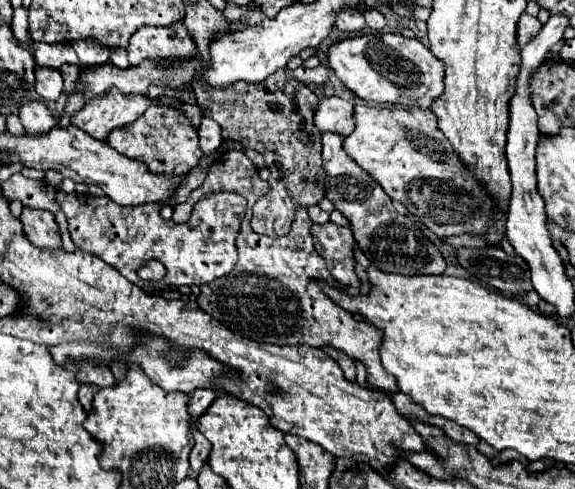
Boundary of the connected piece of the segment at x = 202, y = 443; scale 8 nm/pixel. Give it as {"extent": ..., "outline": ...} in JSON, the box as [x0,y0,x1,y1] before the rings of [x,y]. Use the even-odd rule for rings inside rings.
{"extent":[190,423,210,471],"outline":[[[192,423],[192,435],[194,435],[194,447],[192,447],[192,453],[190,453],[190,467],[194,471],[200,471],[202,463],[208,459],[208,453],[210,453],[210,443],[208,439],[198,431],[196,423]]]}

